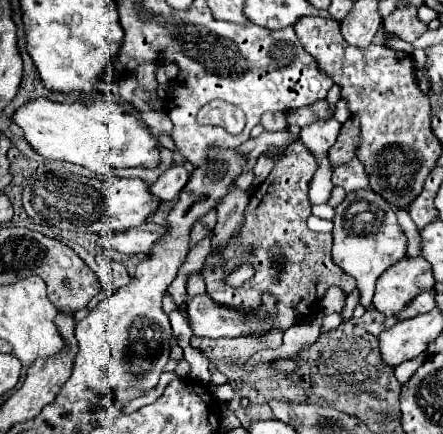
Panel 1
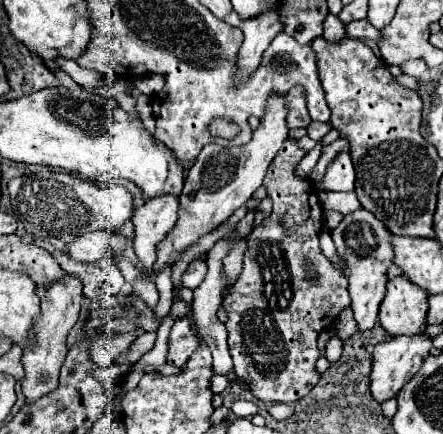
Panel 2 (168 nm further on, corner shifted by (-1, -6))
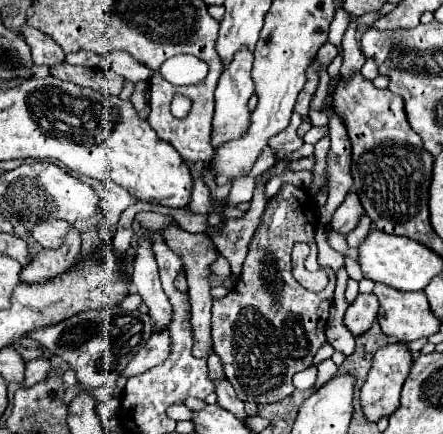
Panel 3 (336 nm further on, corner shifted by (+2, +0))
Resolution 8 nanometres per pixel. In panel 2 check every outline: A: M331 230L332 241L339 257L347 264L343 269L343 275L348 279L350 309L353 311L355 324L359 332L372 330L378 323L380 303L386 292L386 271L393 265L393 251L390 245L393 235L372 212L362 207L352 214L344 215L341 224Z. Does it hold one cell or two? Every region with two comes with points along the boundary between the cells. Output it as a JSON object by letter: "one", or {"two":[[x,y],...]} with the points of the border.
{"A":"one"}

